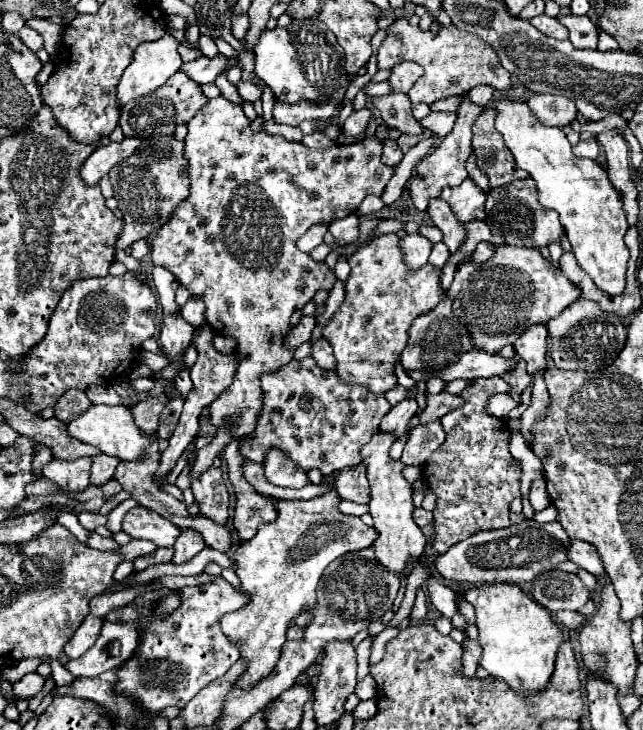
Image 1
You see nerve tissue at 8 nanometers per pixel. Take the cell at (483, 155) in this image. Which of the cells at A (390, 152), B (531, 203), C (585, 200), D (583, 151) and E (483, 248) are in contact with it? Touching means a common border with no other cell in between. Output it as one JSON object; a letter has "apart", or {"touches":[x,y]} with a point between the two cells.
{"A":"apart","B":{"touches":[506,183]},"C":{"touches":[504,142]},"D":"apart","E":"apart"}

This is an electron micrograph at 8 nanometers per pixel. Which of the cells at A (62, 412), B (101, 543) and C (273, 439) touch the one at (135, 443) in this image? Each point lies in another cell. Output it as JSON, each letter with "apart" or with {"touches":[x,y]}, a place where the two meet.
{"A":{"touches":[79,414]},"B":"apart","C":"apart"}

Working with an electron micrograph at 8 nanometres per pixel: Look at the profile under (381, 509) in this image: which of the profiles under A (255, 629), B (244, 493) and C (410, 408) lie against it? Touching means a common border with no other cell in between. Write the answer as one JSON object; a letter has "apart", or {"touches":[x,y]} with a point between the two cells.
{"A":{"touches":[376,536]},"B":"apart","C":{"touches":[389,432]}}

